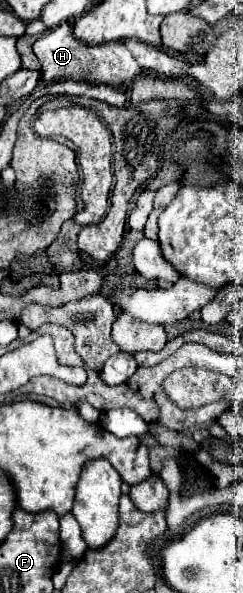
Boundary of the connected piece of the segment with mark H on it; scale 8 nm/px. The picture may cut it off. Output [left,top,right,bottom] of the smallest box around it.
[34,22,140,86]

